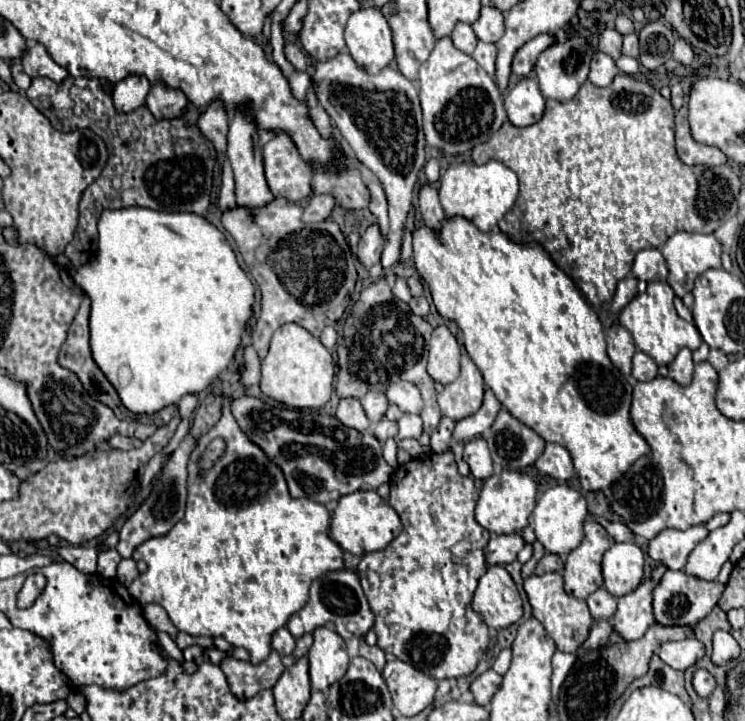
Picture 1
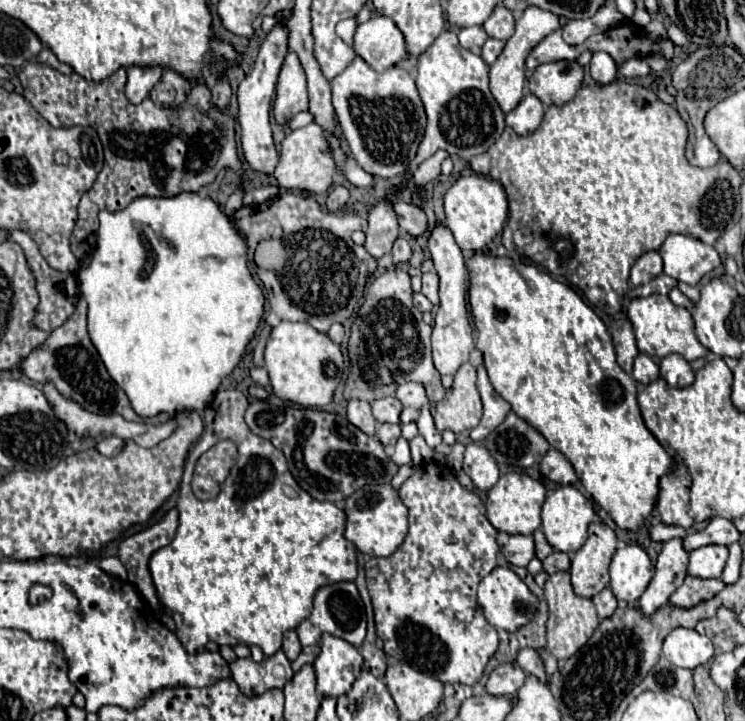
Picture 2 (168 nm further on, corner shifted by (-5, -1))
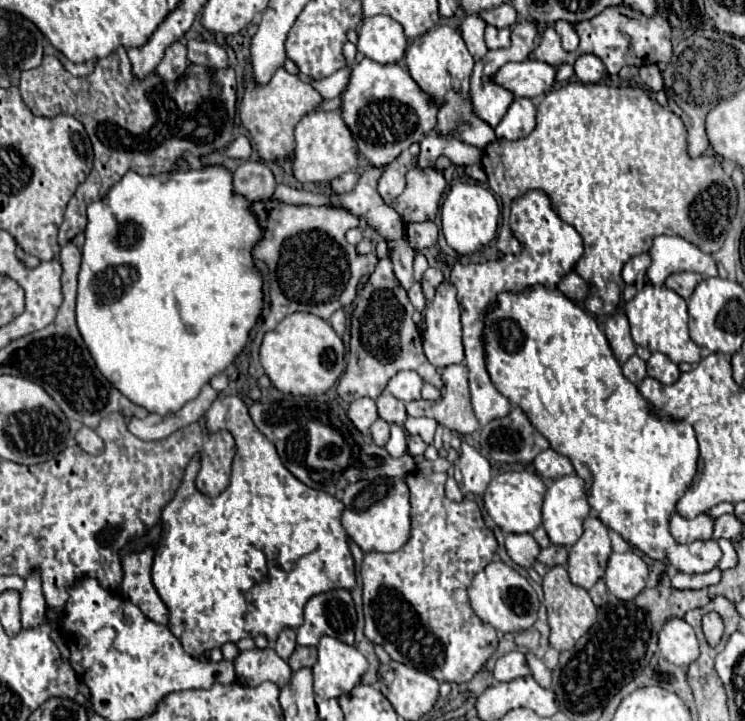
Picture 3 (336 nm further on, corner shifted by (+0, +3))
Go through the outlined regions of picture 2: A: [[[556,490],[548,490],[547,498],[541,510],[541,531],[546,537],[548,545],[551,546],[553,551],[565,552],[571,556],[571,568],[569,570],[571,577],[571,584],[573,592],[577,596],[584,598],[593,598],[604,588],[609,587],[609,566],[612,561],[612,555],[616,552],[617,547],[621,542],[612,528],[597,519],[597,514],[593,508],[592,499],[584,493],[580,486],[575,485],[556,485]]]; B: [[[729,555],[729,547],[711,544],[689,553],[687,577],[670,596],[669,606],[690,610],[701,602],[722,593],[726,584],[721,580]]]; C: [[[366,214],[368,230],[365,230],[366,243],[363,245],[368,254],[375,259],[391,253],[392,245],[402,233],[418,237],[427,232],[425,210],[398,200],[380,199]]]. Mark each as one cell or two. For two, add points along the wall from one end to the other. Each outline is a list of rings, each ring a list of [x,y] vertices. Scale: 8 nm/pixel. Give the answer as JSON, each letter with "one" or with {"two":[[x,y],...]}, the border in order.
{"A":{"two":[[597,519],[587,527],[588,534],[585,541],[571,556]]},"B":{"two":[[687,575],[704,578],[720,579]]},"C":{"two":[[393,201],[392,208],[396,215],[400,232]]}}

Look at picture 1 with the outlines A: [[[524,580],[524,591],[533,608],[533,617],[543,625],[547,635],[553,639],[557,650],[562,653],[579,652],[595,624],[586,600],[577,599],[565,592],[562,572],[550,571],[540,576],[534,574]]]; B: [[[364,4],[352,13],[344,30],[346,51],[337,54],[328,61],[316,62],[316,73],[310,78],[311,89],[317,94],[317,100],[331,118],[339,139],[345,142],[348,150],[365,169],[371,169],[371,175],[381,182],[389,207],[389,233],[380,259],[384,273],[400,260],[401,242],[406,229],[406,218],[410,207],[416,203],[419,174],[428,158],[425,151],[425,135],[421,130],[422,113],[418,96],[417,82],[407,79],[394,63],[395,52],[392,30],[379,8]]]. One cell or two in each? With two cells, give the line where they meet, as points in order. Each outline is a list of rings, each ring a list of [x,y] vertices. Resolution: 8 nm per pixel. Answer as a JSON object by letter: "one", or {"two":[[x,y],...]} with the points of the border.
{"A":"one","B":{"two":[[346,51],[362,68],[371,73],[376,73],[385,66],[392,65]]}}

